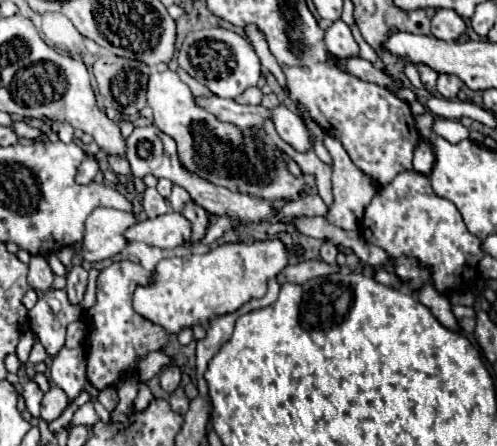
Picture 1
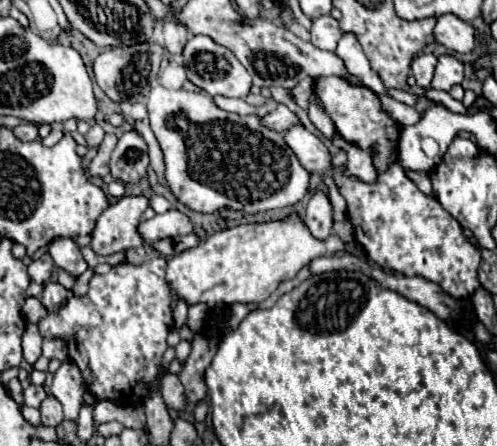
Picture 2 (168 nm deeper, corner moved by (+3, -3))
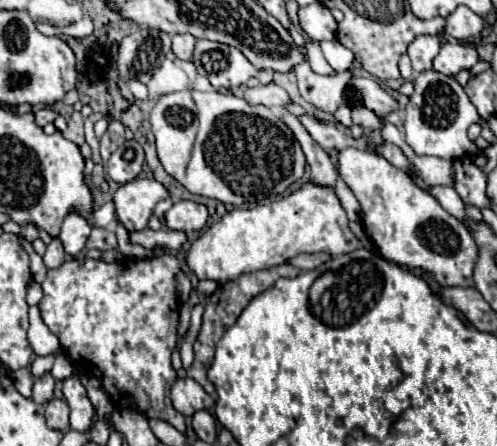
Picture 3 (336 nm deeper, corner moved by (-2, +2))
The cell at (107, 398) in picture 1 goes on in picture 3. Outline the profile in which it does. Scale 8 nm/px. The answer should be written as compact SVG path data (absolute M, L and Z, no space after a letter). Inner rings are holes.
M22 368L22 370L16 370L14 374L14 384L18 388L18 392L26 398L31 397L32 395L32 374L28 368Z

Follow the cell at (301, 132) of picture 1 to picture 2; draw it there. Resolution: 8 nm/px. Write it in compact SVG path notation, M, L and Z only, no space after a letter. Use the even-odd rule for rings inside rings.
M303 125L289 129L285 141L309 173L329 175L335 181L339 193L347 201L347 215L353 223L355 239L365 247L371 261L407 277L419 275L433 281L455 299L467 299L475 293L479 287L479 249L465 239L461 225L433 197L423 195L417 185L407 179L401 165L393 163L387 171L377 173L377 183L361 183L361 179L349 179L349 175L345 175L345 165L331 167L329 149Z

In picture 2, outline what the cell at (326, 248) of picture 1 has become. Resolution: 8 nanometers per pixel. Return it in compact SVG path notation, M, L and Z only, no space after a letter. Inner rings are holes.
M321 189L313 191L313 195L311 195L309 203L307 203L305 223L307 223L309 231L317 239L327 239L331 235L333 207L331 207L331 201L329 201L329 197L327 197L325 191L321 191Z

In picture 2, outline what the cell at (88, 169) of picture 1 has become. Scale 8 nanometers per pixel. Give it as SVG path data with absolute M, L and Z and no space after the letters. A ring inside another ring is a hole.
M107 133L103 143L99 145L97 155L93 157L91 165L89 165L89 175L93 177L105 177L109 175L109 157L111 157L111 143L117 143L117 137L113 133Z

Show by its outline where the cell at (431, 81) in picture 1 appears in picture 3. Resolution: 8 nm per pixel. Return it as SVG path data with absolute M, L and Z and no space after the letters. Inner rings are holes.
M418 36L408 46L408 56L412 60L412 68L416 72L428 72L432 70L432 60L440 52L440 40L438 36Z

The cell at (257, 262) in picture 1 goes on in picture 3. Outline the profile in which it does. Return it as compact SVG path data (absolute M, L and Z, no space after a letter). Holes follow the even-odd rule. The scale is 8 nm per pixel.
M306 184L290 196L268 206L232 210L192 242L186 264L198 280L214 280L224 286L242 274L286 264L302 252L328 252L332 256L354 252L358 238L348 228L348 218L332 188Z

